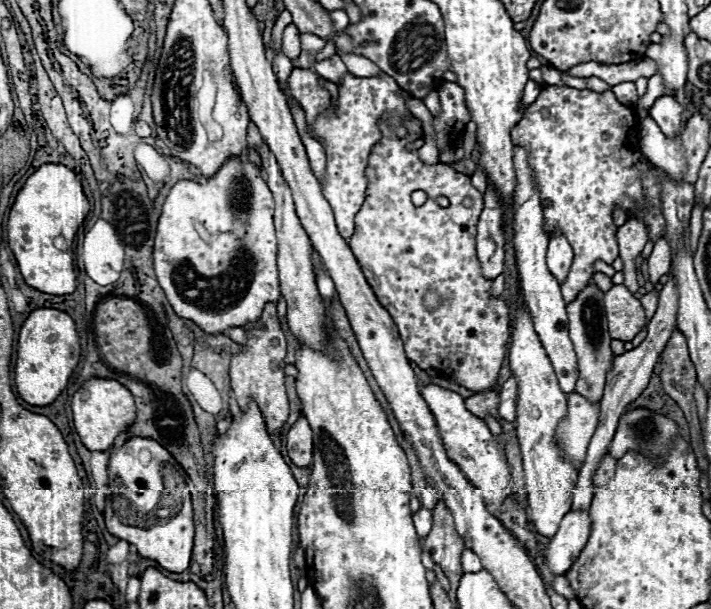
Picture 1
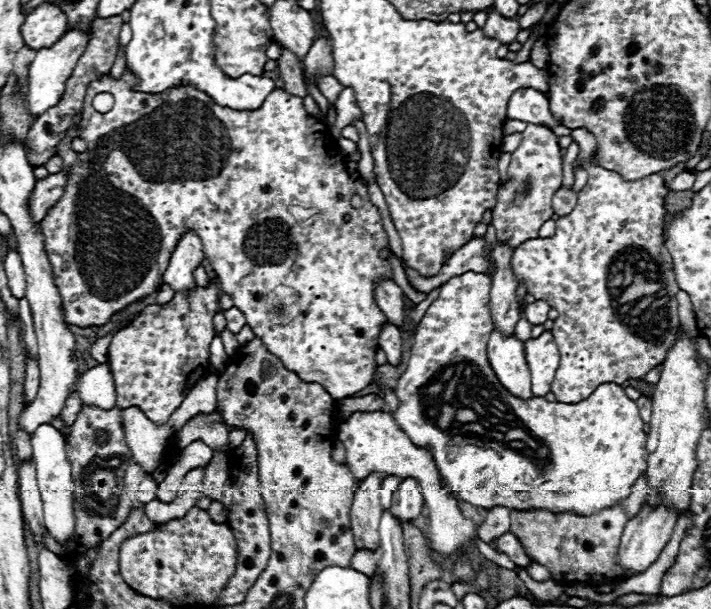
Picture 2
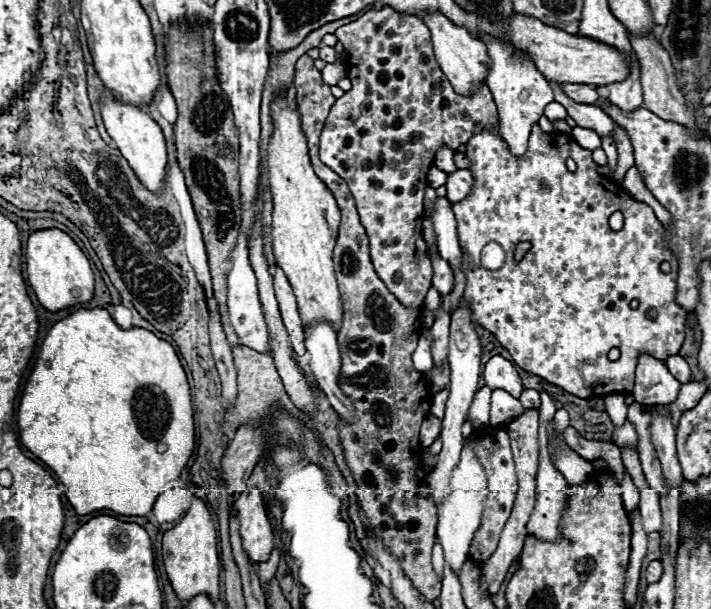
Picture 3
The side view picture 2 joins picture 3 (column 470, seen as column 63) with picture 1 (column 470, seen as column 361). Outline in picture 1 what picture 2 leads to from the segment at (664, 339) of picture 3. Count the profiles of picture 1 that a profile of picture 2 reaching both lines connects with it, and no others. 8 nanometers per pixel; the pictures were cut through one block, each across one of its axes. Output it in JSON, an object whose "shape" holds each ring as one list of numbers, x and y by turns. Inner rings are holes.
{"shape":[[386,116,380,118,378,128,382,130,382,138,376,142,366,168,368,188,362,210,356,214,356,228,348,240,366,282,374,290,378,302,390,312,392,320,400,330,400,338,404,340,406,356,418,364,418,368,426,372,436,372,450,376,458,386,464,386,472,392,488,392,498,378,506,356,506,344,510,338,510,308,498,296,490,296,492,280,482,276,480,262,476,258,476,222,482,212,482,194,472,186,470,178,456,172,448,164,424,164,418,156,418,150,406,150,406,146,422,136,422,126,418,118,402,120,408,134,406,138,398,138],[414,190,424,190,428,194,426,204,414,206,410,194],[446,196,450,200,448,208,438,204,438,198],[470,198,472,206,466,208,462,202],[428,290,434,290,442,300,436,310,428,310,424,306,424,296]]}

